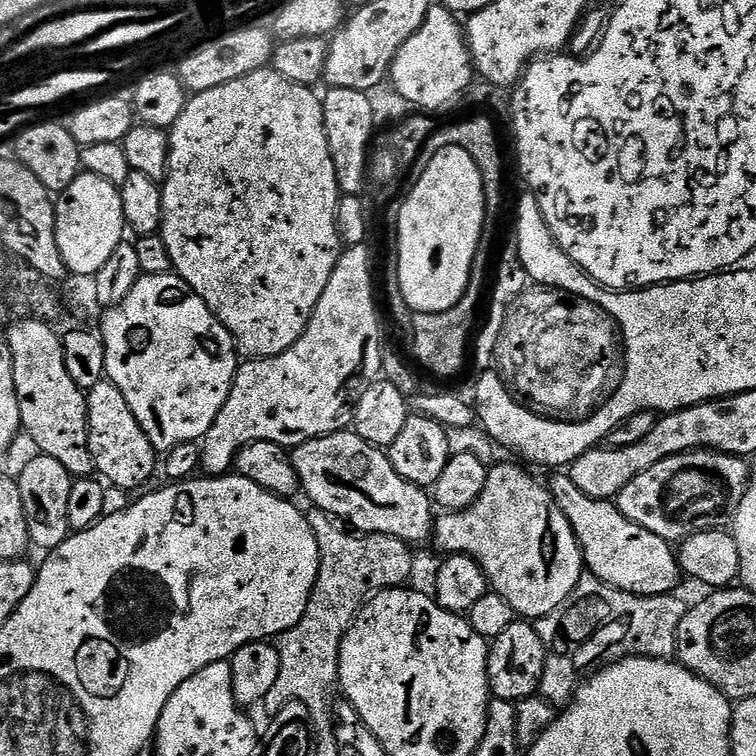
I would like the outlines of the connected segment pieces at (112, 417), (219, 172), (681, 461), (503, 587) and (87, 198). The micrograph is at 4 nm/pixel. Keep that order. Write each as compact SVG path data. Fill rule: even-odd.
M105 378L98 382L98 386L87 389L86 399L88 445L95 471L101 472L99 475L116 488L143 489L143 484L158 472L158 453L150 438L146 438L142 426L138 426L138 418L134 418L126 398L122 398L122 390Z
M271 67L260 68L234 82L214 86L214 90L195 93L168 132L168 174L162 181L159 235L164 237L166 250L170 250L175 275L181 276L200 295L202 302L210 306L232 335L237 353L244 358L277 356L302 338L314 306L318 306L318 298L322 298L322 290L326 290L326 282L330 282L330 274L334 274L334 266L340 261L342 241L336 229L336 207L340 205L342 193L334 174L334 158L330 158L330 146L326 142L322 100L316 94L311 88L282 78L282 74L272 71Z
M711 450L683 452L674 458L658 462L658 466L650 466L650 470L645 470L643 474L638 474L638 478L634 478L634 482L630 482L630 486L623 488L619 496L615 497L614 503L627 520L650 530L650 534L658 534L658 538L669 542L682 542L699 532L724 530L736 517L738 506L748 489L750 479L748 464L747 459L728 456L724 452Z
M493 463L488 470L486 486L482 494L478 494L478 502L461 512L444 512L441 517L434 524L437 546L444 554L474 558L486 574L491 591L506 598L517 617L525 621L535 622L558 610L558 606L570 598L574 586L582 583L583 576L580 575L586 572L584 555L566 514L562 514L547 487L516 464Z
M81 171L56 197L56 237L58 254L71 275L96 277L118 245L125 243L126 225L122 214L120 190L98 174Z

